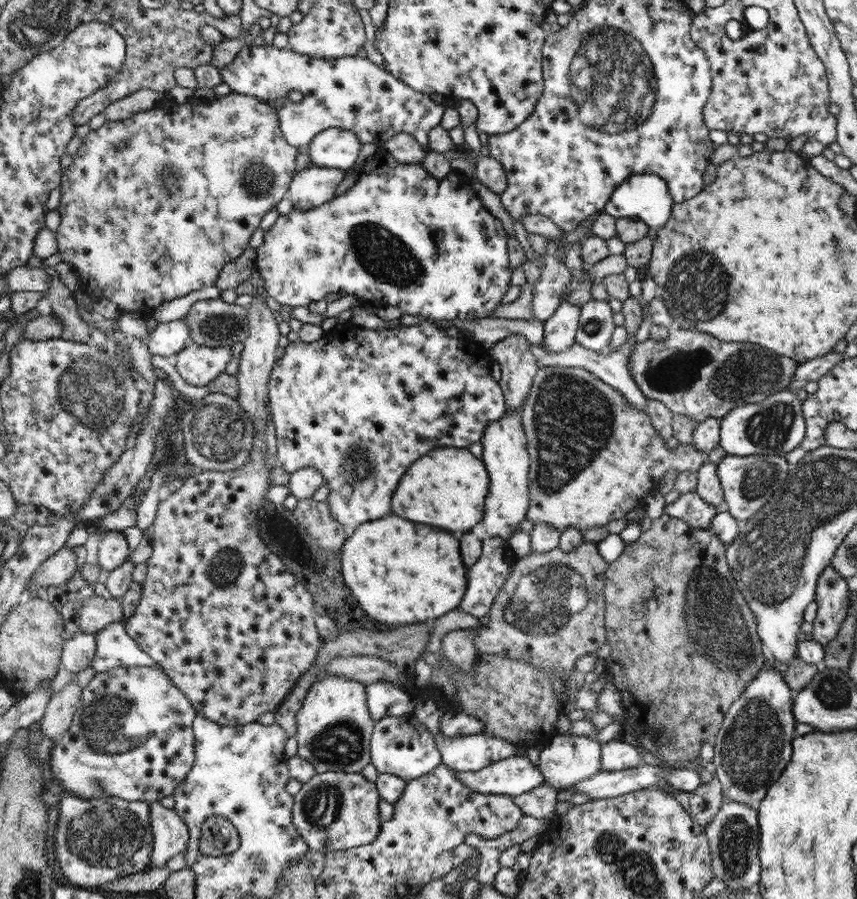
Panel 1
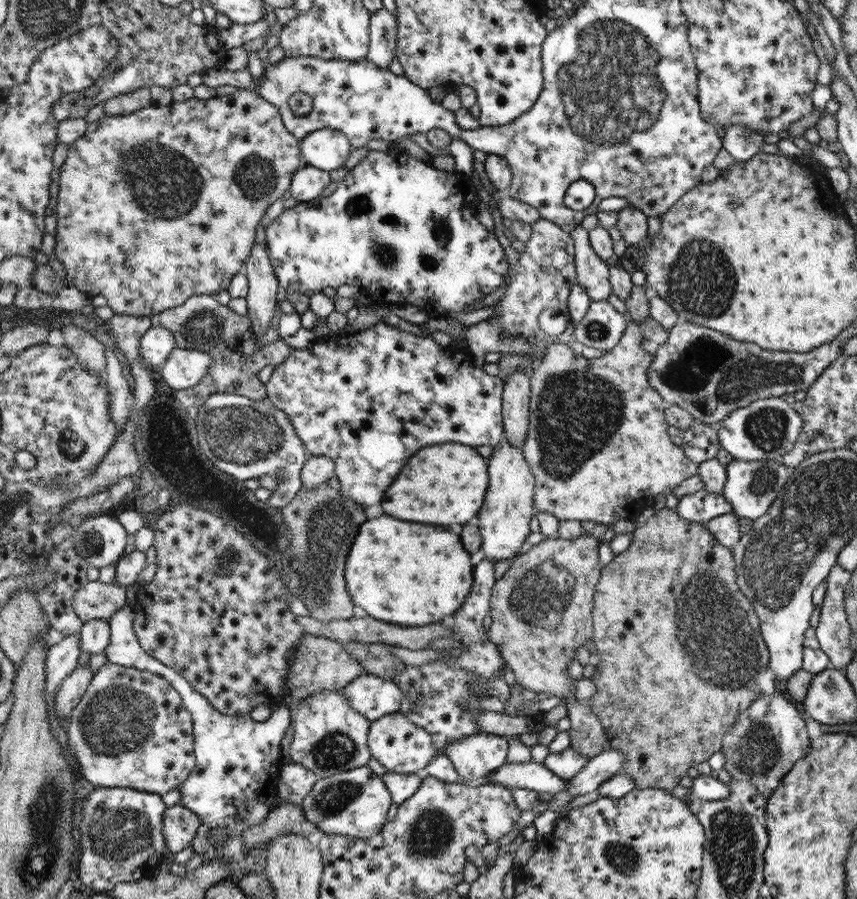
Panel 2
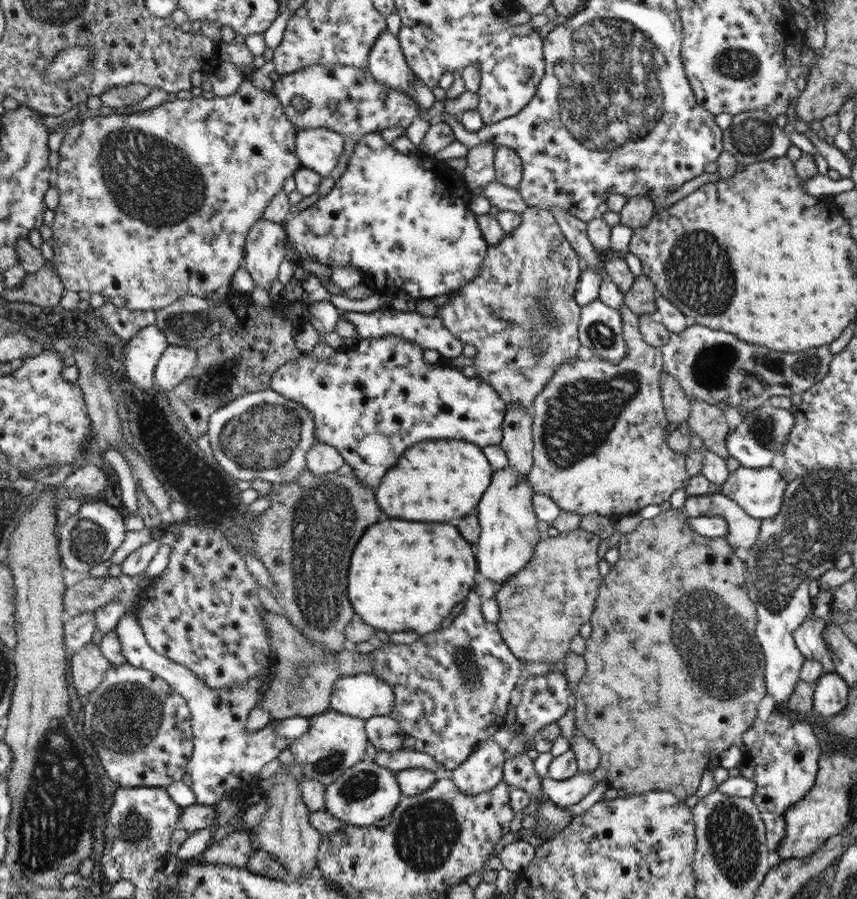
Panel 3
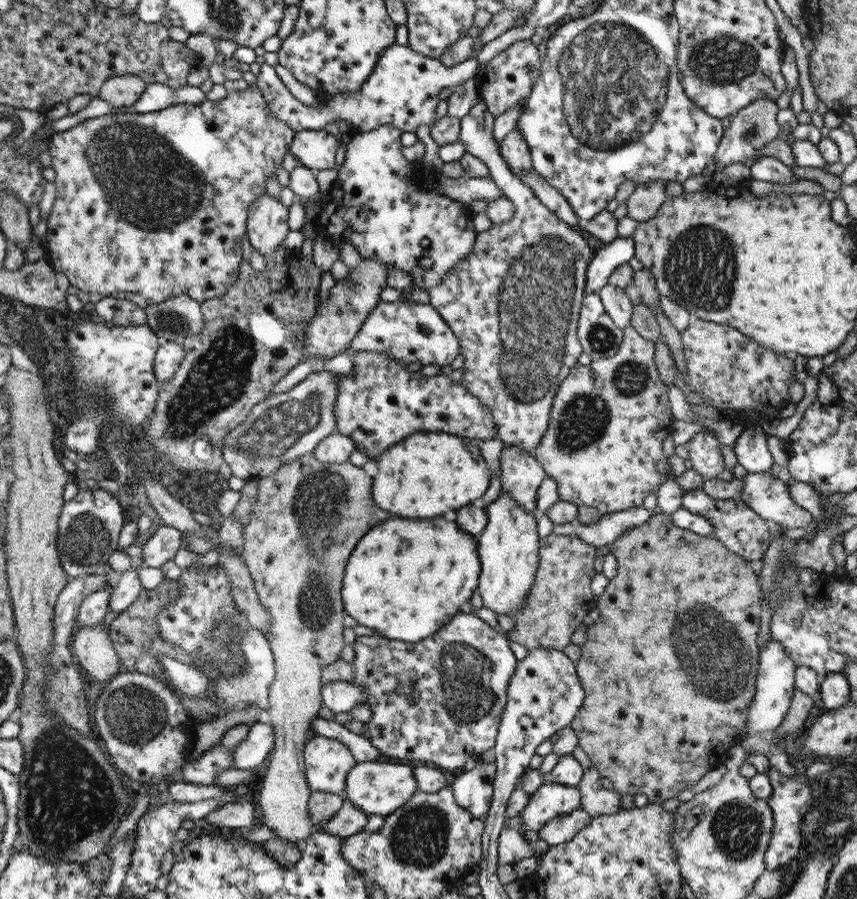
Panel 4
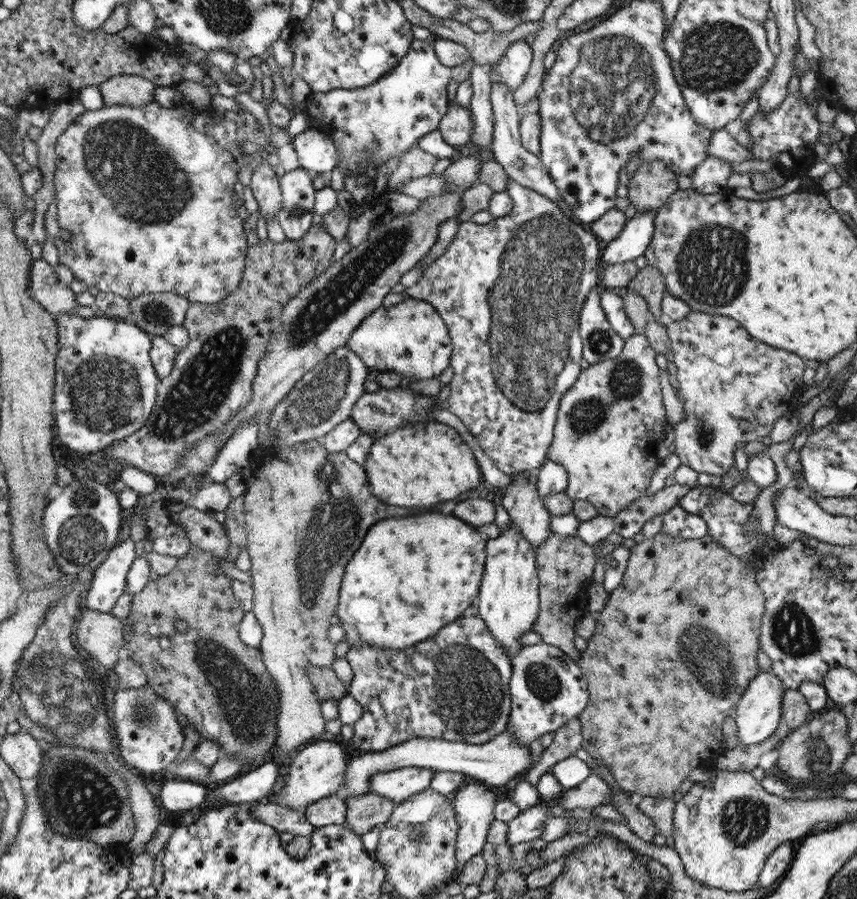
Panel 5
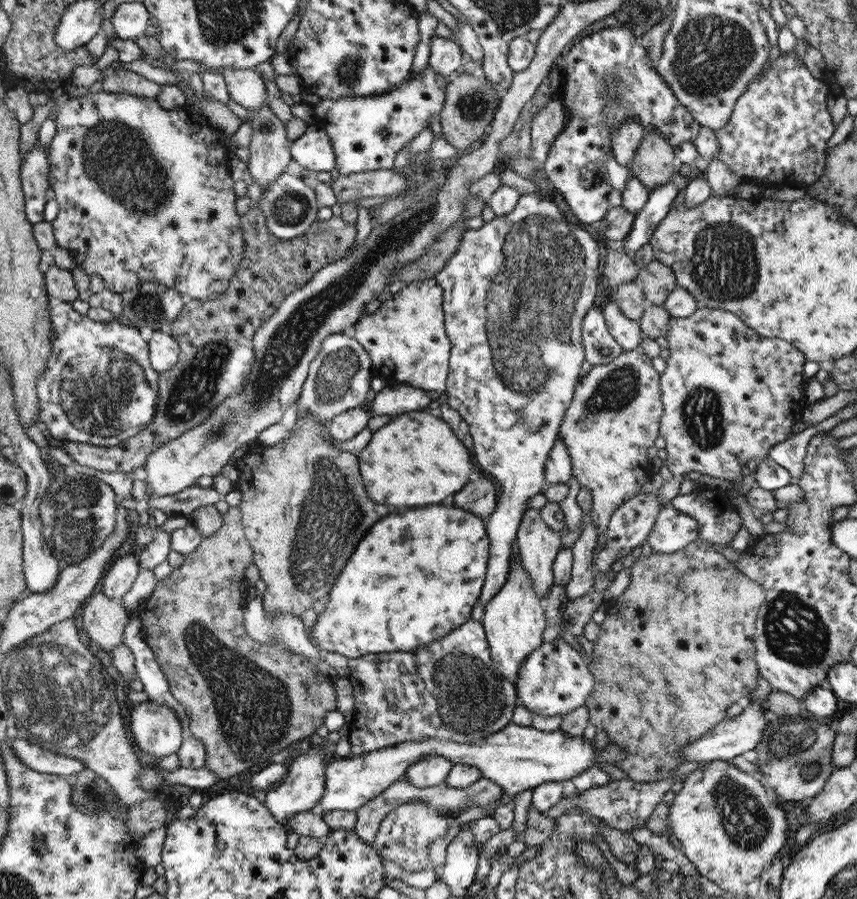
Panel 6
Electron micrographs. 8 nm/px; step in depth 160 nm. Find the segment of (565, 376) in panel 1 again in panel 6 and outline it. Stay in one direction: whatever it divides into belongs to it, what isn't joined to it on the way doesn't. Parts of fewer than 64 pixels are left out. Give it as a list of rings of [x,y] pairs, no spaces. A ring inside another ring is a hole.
[[[641,345],[634,347],[634,350],[623,350],[610,364],[594,366],[581,378],[576,386],[574,399],[566,409],[558,437],[567,446],[573,477],[577,478],[581,489],[590,489],[593,501],[591,519],[599,533],[607,529],[612,513],[620,505],[640,494],[640,489],[653,474],[647,450],[654,446],[654,440],[659,436],[663,414],[660,376]]]

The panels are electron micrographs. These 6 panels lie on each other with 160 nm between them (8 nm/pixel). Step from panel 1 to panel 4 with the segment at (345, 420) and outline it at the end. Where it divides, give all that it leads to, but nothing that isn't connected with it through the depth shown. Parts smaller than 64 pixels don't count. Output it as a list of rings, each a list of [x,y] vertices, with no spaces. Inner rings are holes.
[[[356,351],[352,376],[340,375],[336,398],[337,431],[351,438],[355,450],[377,460],[391,446],[418,432],[452,433],[472,440],[492,440],[491,412],[462,383],[443,375],[421,376],[406,370],[404,362],[378,351]]]

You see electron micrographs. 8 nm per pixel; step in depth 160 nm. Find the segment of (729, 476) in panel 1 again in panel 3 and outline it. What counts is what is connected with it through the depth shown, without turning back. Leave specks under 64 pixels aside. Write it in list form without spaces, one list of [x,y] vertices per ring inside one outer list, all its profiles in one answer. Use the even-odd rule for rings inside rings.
[[[740,465],[729,472],[718,492],[734,500],[746,514],[765,519],[778,514],[787,483],[772,466],[753,469]]]

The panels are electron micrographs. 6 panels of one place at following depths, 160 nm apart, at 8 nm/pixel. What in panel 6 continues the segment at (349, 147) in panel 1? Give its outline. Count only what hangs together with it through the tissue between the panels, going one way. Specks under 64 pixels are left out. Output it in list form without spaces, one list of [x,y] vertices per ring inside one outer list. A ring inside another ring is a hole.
[[[310,127],[292,143],[293,158],[307,170],[330,172],[334,168],[334,152],[330,141],[321,127]]]

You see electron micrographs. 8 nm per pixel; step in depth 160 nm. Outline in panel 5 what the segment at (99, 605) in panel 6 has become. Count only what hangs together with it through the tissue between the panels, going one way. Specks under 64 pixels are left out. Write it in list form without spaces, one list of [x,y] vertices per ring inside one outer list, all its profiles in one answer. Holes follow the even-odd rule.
[[[87,608],[78,622],[78,647],[86,650],[98,667],[111,669],[118,660],[118,652],[124,647],[122,629],[124,620],[112,613],[96,612]]]

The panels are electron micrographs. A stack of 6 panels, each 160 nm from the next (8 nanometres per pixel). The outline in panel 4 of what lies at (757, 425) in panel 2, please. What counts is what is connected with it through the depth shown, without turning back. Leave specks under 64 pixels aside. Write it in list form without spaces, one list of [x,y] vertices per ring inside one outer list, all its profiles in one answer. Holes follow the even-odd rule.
[[[748,428],[735,441],[733,449],[737,461],[748,473],[769,471],[774,464],[765,435],[760,428]]]

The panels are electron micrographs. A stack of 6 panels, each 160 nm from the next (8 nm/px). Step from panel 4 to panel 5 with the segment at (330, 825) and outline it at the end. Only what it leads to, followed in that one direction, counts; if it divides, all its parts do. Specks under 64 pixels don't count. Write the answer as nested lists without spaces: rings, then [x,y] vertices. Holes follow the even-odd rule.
[[[374,793],[348,797],[344,801],[347,806],[344,824],[360,836],[364,836],[374,826],[388,822],[396,808],[395,802]]]

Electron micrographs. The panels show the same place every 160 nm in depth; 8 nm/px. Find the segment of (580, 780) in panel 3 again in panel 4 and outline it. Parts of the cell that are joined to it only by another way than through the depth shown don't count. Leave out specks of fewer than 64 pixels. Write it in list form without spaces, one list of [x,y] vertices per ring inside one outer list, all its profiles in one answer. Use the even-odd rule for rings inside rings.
[[[547,781],[530,795],[530,800],[520,815],[526,831],[539,833],[547,820],[552,820],[560,813],[572,812],[580,806],[578,788]]]

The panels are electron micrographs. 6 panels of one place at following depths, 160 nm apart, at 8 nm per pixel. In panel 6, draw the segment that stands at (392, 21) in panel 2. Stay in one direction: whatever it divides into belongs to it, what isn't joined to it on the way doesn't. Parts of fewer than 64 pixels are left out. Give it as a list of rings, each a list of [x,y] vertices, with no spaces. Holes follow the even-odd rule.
[[[426,65],[421,73],[416,74],[413,70],[404,84],[387,93],[369,97],[320,98],[312,109],[322,120],[320,127],[334,143],[339,174],[393,169],[399,150],[412,142],[424,128],[429,128],[433,116],[441,114],[446,100],[447,79]]]

